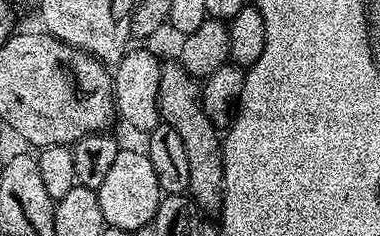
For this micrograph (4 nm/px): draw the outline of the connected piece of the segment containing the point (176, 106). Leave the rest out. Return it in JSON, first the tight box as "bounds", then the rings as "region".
{"bounds":[158,61,224,212],"region":[[[177,61],[163,62],[160,69],[160,97],[158,113],[161,122],[172,125],[188,156],[189,196],[198,205],[199,212],[221,212],[222,190],[224,189],[224,161],[222,160],[222,141],[219,128],[208,121],[202,104],[202,88],[199,80],[182,68]]]}

